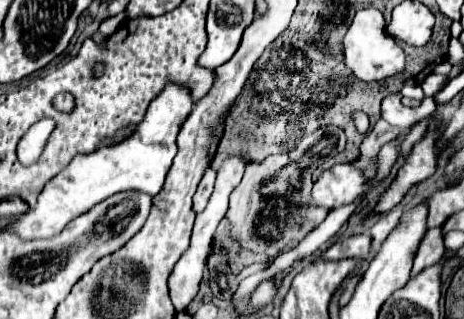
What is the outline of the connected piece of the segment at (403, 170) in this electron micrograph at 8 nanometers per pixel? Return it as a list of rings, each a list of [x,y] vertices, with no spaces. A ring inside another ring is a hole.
[[[428,131],[426,137],[422,139],[422,143],[418,141],[414,145],[412,153],[408,155],[404,165],[400,167],[394,183],[386,189],[386,193],[382,195],[378,205],[374,207],[374,213],[392,211],[402,201],[402,197],[408,193],[408,189],[412,185],[428,179],[434,173],[434,167],[436,167],[436,141],[440,137],[442,137],[442,133]]]

